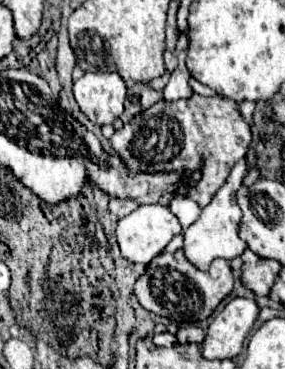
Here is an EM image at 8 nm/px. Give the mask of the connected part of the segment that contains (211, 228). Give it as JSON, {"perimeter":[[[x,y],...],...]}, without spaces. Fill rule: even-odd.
{"perimeter":[[[246,159],[238,161],[238,165],[234,165],[226,185],[222,185],[218,189],[218,193],[214,195],[214,199],[202,209],[202,215],[198,217],[198,221],[192,223],[184,231],[184,253],[186,253],[186,259],[194,267],[198,267],[200,271],[206,271],[216,257],[234,259],[246,249],[246,243],[238,237],[238,221],[242,217],[242,211],[238,209],[238,203],[236,203],[236,191],[242,185],[242,179],[244,179],[246,171],[248,171],[248,161]]]}

